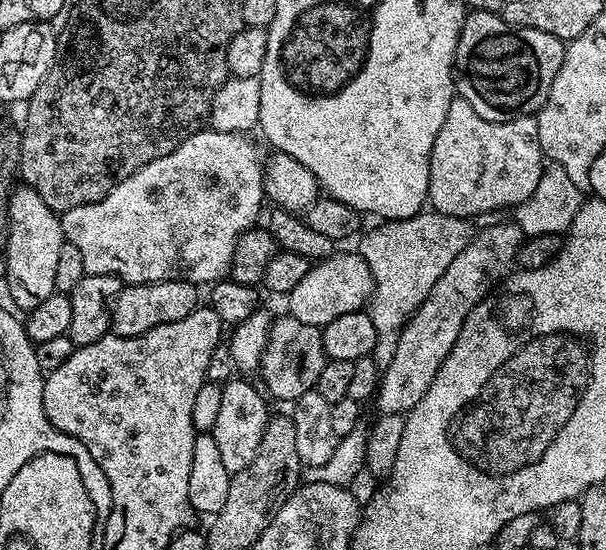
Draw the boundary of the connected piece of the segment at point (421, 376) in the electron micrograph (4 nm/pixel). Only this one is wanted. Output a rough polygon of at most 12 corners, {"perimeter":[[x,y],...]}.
{"perimeter":[[516,220],[470,236],[401,328],[375,402],[427,395],[467,315],[514,268]]}

